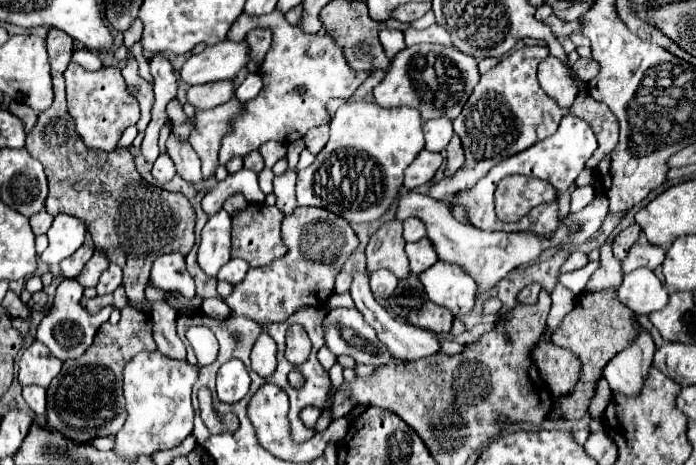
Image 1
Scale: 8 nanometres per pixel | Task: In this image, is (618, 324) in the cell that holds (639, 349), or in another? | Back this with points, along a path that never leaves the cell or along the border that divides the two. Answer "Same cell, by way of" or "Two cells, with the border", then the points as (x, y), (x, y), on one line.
Two cells, with the border (602, 376), (605, 365), (619, 351), (626, 349), (631, 344), (631, 341), (633, 341), (633, 339), (637, 336), (638, 329), (636, 328), (636, 324)

